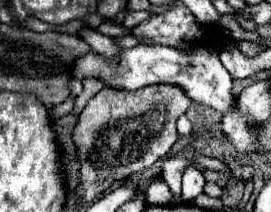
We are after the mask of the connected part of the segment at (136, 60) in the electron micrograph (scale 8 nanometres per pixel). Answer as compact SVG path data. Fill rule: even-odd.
M136 45L132 49L122 49L120 53L110 57L88 51L78 59L74 59L72 75L74 79L94 77L112 89L128 89L128 91L156 83L176 85L194 103L208 105L220 113L228 113L230 109L234 109L236 103L232 95L232 77L220 63L216 49L196 49L194 53L182 53L178 49L170 49L164 45Z

